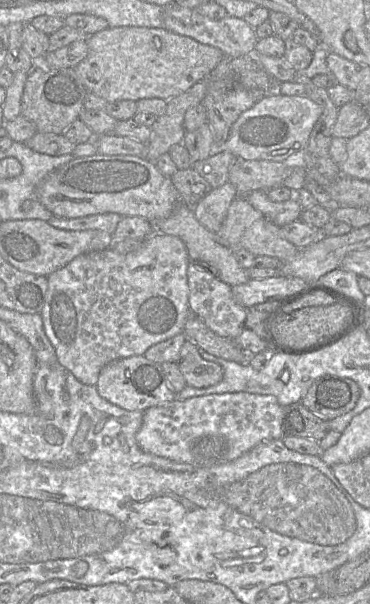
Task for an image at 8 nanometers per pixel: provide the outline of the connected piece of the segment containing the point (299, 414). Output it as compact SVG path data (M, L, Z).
M301 402L283 408L284 436L307 438L319 442L330 431L330 421L309 411Z

